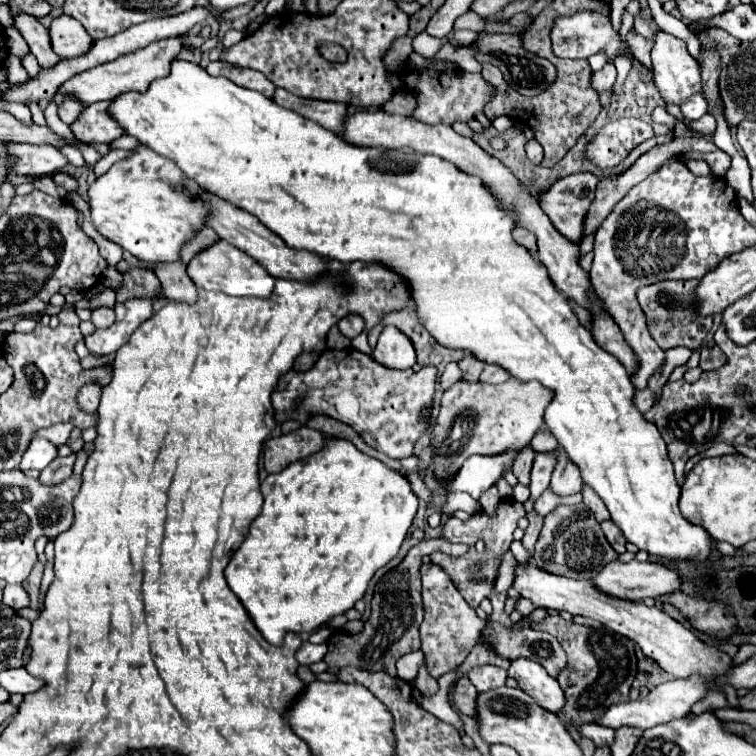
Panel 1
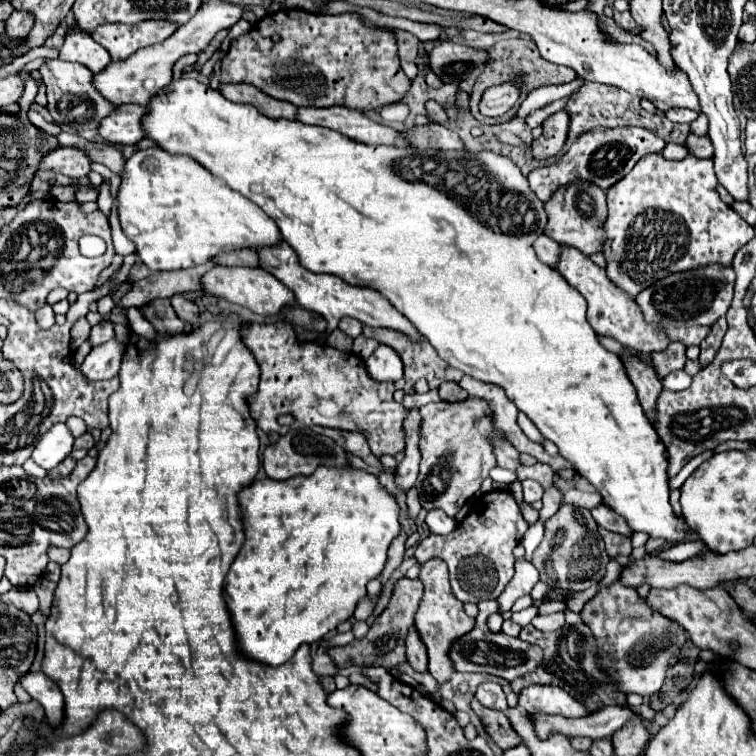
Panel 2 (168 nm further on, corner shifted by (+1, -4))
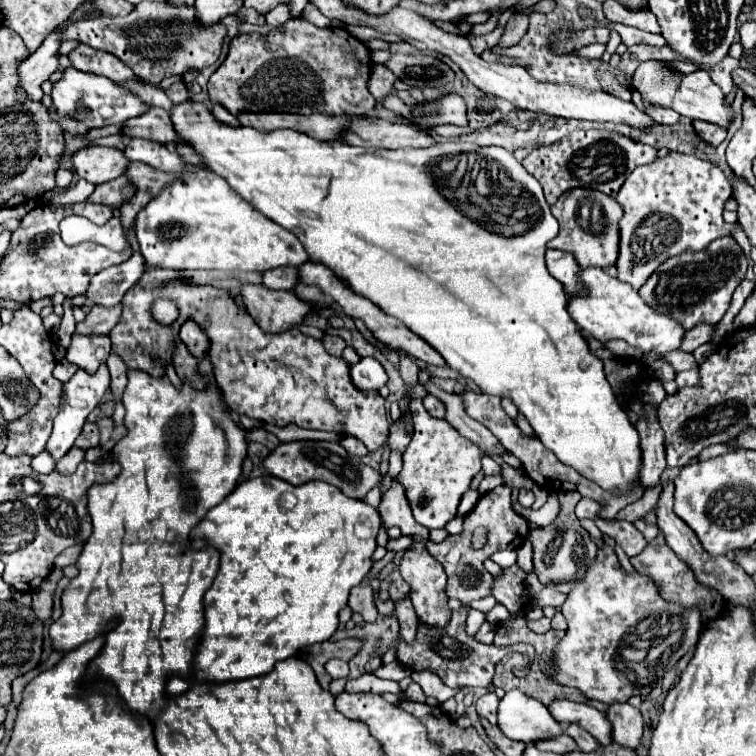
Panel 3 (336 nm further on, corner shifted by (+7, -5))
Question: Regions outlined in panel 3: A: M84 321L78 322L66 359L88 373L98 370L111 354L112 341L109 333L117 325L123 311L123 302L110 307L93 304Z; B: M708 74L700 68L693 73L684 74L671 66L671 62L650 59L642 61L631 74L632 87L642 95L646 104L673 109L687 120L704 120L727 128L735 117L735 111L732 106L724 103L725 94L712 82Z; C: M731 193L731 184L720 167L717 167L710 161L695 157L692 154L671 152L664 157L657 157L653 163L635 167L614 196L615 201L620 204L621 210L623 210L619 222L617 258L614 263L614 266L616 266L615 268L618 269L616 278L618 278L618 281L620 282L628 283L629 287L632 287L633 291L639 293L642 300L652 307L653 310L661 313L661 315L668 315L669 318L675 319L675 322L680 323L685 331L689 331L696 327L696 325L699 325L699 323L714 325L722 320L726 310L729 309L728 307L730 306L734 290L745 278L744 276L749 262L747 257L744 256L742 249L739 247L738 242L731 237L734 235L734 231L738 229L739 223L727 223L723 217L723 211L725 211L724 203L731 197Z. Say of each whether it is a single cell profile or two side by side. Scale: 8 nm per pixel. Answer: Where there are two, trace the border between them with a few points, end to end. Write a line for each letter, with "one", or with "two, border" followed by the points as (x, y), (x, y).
A: two, border (75, 334), (96, 332), (108, 335)
B: one
C: two, border (730, 237), (715, 239), (701, 250), (688, 249), (671, 256), (637, 292)

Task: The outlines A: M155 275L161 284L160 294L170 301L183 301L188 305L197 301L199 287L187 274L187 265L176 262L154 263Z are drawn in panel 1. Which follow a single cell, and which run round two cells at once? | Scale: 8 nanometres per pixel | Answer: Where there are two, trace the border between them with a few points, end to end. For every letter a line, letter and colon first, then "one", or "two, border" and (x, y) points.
A: one

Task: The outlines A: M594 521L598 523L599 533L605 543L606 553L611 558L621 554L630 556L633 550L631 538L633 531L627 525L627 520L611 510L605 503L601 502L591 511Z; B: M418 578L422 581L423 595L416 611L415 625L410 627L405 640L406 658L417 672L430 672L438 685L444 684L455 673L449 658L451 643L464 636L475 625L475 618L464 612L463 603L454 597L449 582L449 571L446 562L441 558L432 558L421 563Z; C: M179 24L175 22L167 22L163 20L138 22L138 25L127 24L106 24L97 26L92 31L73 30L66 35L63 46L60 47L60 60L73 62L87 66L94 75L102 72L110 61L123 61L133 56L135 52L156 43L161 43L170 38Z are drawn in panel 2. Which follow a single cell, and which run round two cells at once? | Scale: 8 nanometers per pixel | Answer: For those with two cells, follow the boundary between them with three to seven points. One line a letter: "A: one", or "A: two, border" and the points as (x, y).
A: two, border (599, 527), (624, 534), (630, 539)
B: two, border (415, 625), (420, 640), (425, 645), (428, 660), (427, 670)
C: two, border (87, 31), (105, 49), (111, 60)

